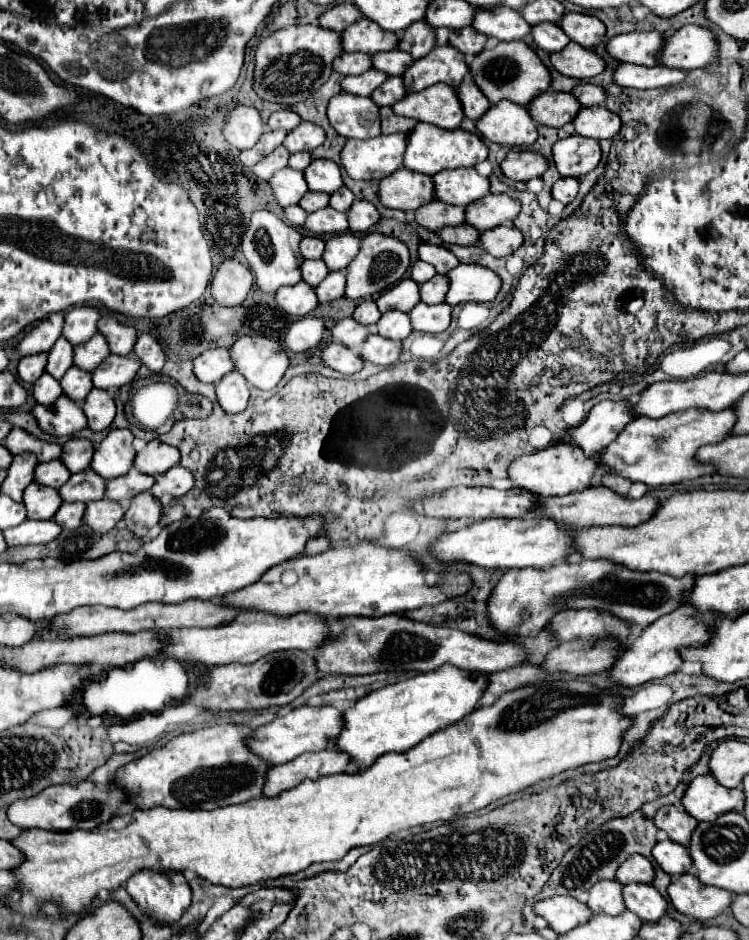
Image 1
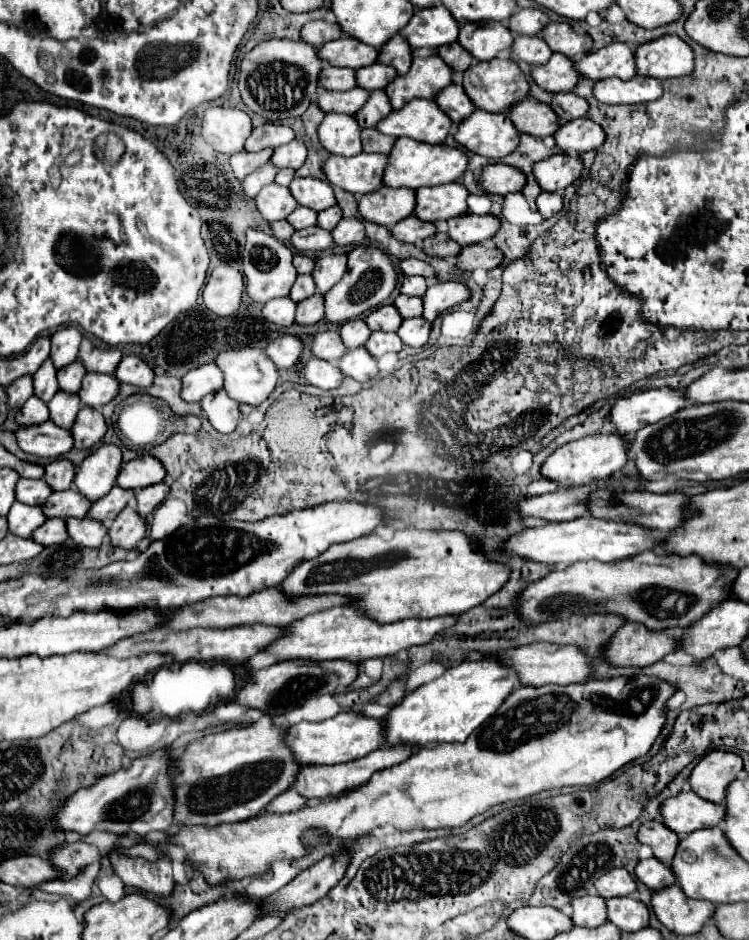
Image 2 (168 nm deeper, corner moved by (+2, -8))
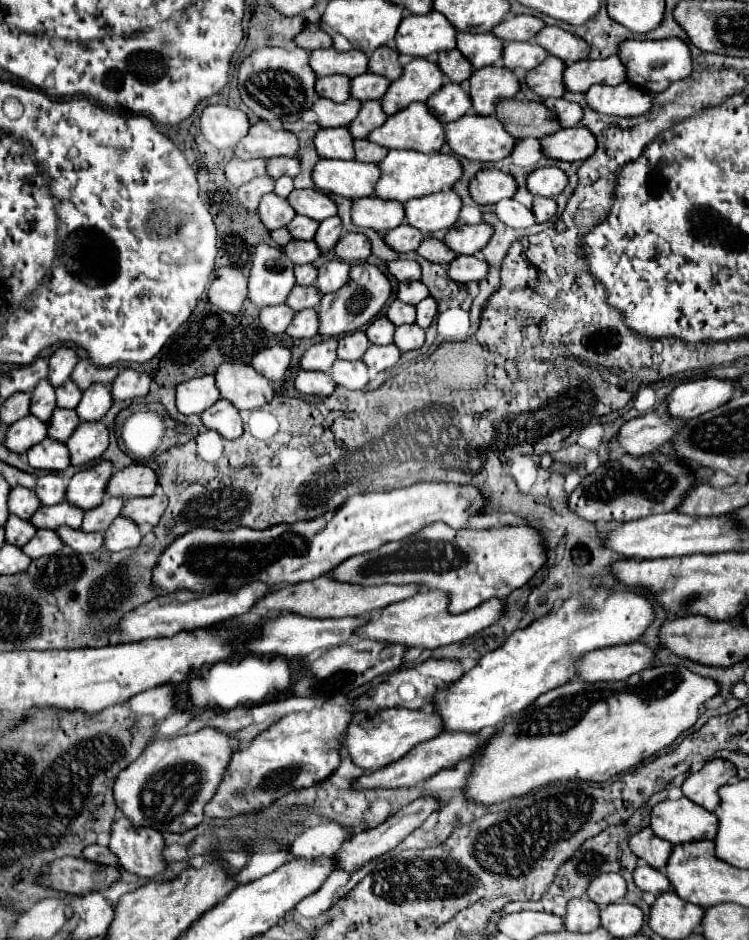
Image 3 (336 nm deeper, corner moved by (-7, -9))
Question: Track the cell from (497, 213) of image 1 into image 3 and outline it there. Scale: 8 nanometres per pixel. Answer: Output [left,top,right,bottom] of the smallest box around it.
[445,221,495,255]

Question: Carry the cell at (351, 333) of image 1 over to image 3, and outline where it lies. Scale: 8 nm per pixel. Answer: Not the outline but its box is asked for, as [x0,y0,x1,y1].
[301,337,337,371]

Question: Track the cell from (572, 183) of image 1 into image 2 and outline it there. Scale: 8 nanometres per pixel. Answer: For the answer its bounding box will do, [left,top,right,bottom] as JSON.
[536,192,562,218]

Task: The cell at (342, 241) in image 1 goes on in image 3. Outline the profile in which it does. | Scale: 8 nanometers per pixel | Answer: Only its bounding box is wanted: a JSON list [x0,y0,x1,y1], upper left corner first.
[317,261,351,295]

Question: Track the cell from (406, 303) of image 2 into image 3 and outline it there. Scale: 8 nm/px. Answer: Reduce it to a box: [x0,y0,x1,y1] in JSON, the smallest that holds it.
[387,299,415,325]

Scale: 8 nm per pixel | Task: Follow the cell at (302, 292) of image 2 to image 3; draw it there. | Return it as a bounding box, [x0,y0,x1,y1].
[287,285,321,311]

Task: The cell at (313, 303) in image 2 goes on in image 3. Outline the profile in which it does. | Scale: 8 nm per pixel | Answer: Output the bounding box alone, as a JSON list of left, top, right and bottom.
[287,309,319,339]

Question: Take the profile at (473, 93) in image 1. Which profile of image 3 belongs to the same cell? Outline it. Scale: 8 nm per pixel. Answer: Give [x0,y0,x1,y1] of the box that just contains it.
[427,81,473,125]

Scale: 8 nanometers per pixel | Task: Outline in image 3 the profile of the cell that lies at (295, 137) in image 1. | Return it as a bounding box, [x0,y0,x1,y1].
[267,157,301,179]

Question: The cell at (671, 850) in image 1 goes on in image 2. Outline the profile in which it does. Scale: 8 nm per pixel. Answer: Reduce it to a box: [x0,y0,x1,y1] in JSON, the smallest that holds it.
[634,858,676,890]

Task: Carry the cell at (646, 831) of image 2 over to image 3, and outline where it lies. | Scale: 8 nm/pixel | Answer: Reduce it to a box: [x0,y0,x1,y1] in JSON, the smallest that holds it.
[631,827,673,869]

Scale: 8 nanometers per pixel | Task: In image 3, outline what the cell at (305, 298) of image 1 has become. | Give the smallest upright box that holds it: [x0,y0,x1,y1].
[259,303,295,335]

